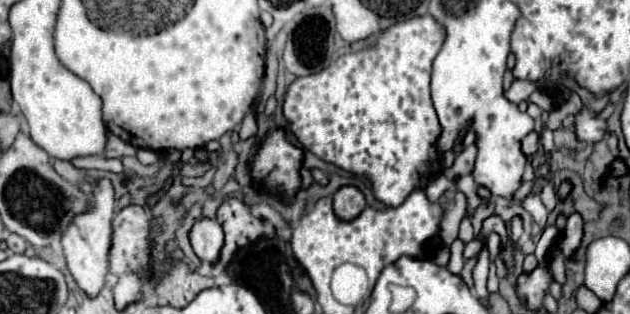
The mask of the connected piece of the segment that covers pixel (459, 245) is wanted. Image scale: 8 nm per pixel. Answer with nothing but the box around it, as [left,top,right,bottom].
[447,239,463,273]

